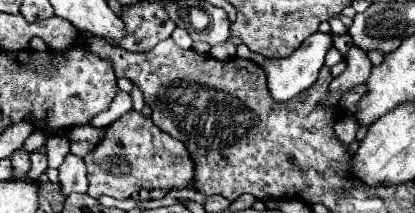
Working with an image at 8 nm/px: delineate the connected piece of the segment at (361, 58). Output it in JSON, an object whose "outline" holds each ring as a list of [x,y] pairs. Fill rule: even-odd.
{"outline":[[[350,47],[346,53],[346,69],[342,75],[338,75],[336,79],[332,79],[330,83],[330,95],[324,99],[324,105],[336,105],[338,99],[342,97],[342,93],[350,91],[354,85],[366,83],[366,79],[370,77],[370,69],[372,63],[366,57],[366,53],[360,47]]]}

